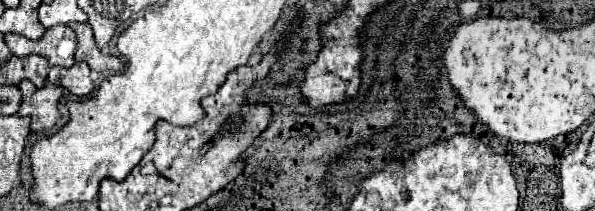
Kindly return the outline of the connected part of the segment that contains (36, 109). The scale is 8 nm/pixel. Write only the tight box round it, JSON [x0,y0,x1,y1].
[18,81,62,131]

